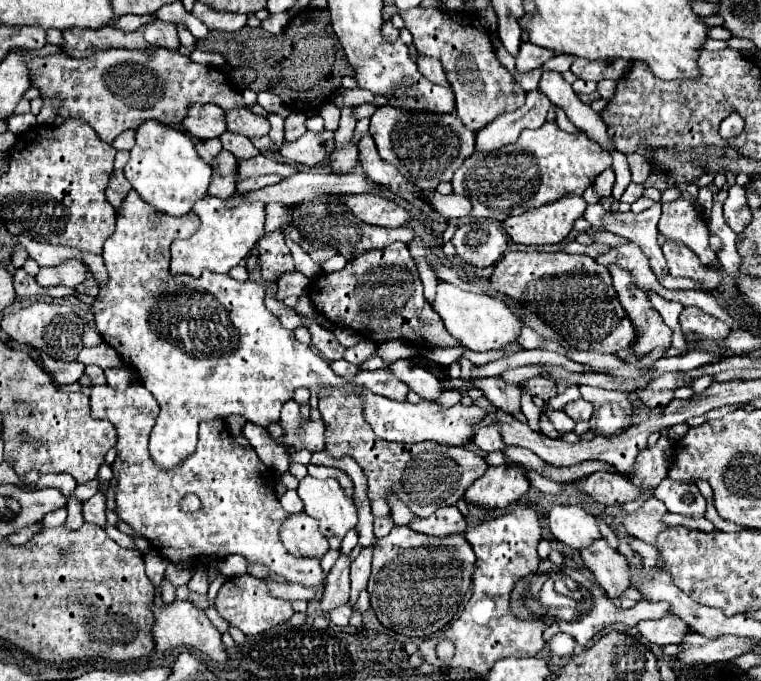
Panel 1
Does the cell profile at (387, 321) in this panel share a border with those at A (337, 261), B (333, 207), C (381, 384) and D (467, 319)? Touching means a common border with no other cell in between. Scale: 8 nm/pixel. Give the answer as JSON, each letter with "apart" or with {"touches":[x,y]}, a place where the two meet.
{"A":{"touches":[336,271]},"B":{"touches":[379,248]},"C":"apart","D":{"touches":[444,324]}}

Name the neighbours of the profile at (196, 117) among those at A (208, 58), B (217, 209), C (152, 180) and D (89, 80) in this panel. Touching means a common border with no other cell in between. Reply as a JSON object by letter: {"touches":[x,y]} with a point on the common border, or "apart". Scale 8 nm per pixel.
{"A":"apart","B":"apart","C":{"touches":[188,134]},"D":{"touches":[202,103]}}

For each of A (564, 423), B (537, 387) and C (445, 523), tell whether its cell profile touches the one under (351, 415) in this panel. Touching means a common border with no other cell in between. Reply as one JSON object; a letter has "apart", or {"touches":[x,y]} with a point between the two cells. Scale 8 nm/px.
{"A":"apart","B":"apart","C":{"touches":[433,511]}}

